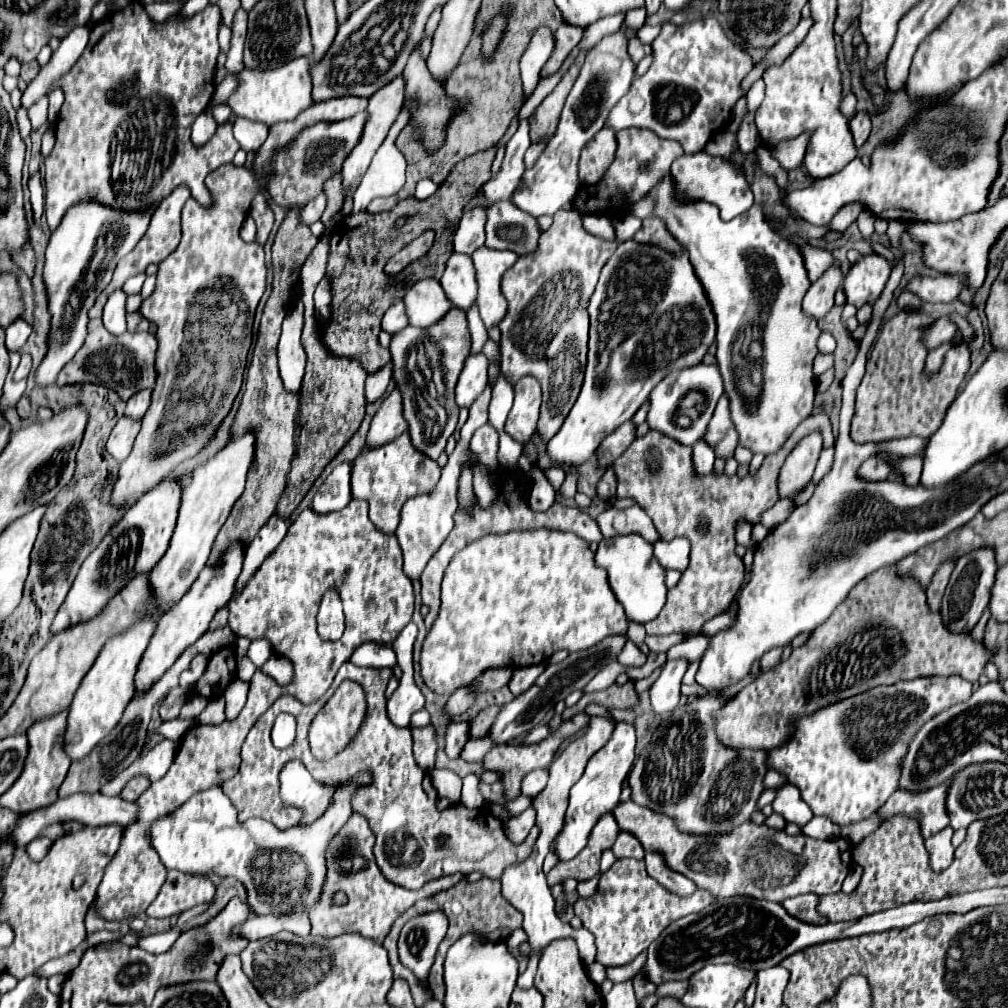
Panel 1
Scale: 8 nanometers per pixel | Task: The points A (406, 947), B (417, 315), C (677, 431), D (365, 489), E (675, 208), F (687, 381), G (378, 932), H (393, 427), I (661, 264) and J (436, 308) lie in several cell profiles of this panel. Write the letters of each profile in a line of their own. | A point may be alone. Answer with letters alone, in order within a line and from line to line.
A
B J
C F
D
E
G
H
I

